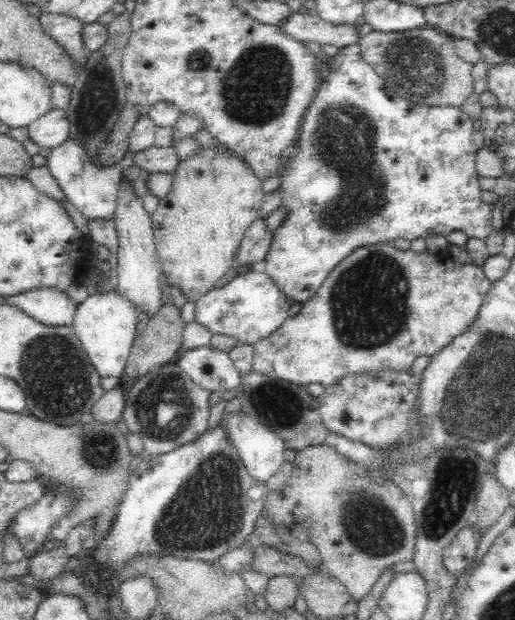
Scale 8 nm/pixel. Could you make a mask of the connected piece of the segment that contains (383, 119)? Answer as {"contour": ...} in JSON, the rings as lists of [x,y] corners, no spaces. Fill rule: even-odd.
{"contour":[[[358,43],[343,46],[337,50],[337,53],[332,58],[326,58],[325,60],[325,66],[327,67],[319,80],[314,98],[312,98],[313,102],[310,102],[310,106],[308,106],[308,110],[306,110],[306,114],[302,118],[297,139],[292,145],[295,152],[287,159],[279,172],[280,177],[282,177],[282,182],[277,188],[282,195],[279,208],[285,212],[285,217],[282,224],[273,231],[272,246],[265,256],[265,273],[289,299],[302,304],[322,286],[324,280],[328,278],[328,274],[338,266],[340,260],[344,260],[348,254],[352,254],[352,251],[361,247],[389,244],[398,238],[403,238],[412,243],[416,239],[426,239],[433,233],[447,236],[453,230],[461,230],[469,238],[486,240],[488,234],[493,232],[492,204],[485,203],[480,199],[479,175],[475,168],[479,149],[472,141],[472,134],[475,129],[469,116],[460,108],[455,108],[454,106],[426,106],[411,102],[407,98],[401,98],[386,82],[386,79],[380,77],[374,67],[364,61]]]}

